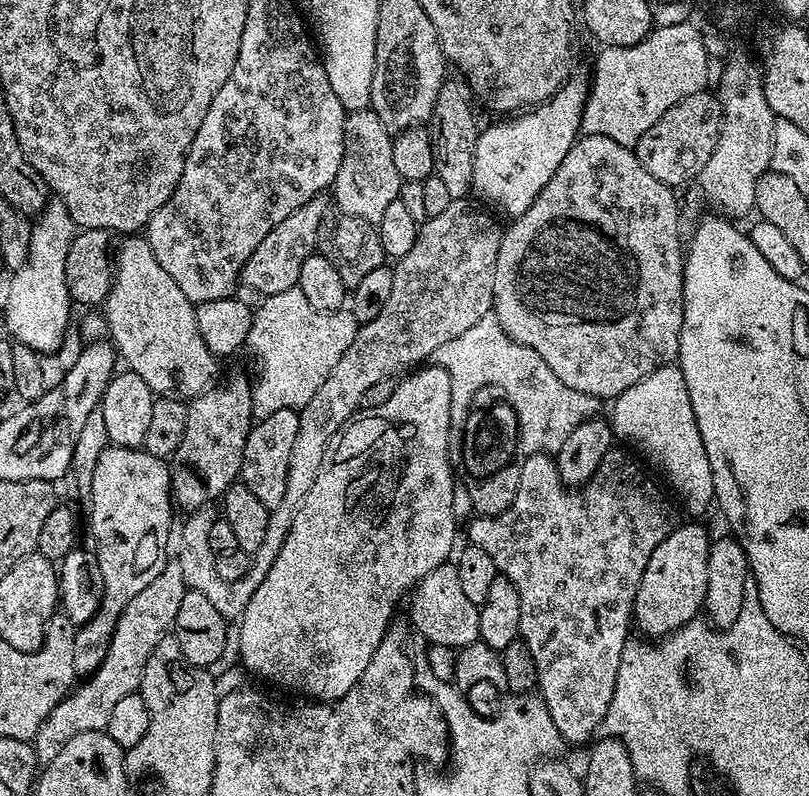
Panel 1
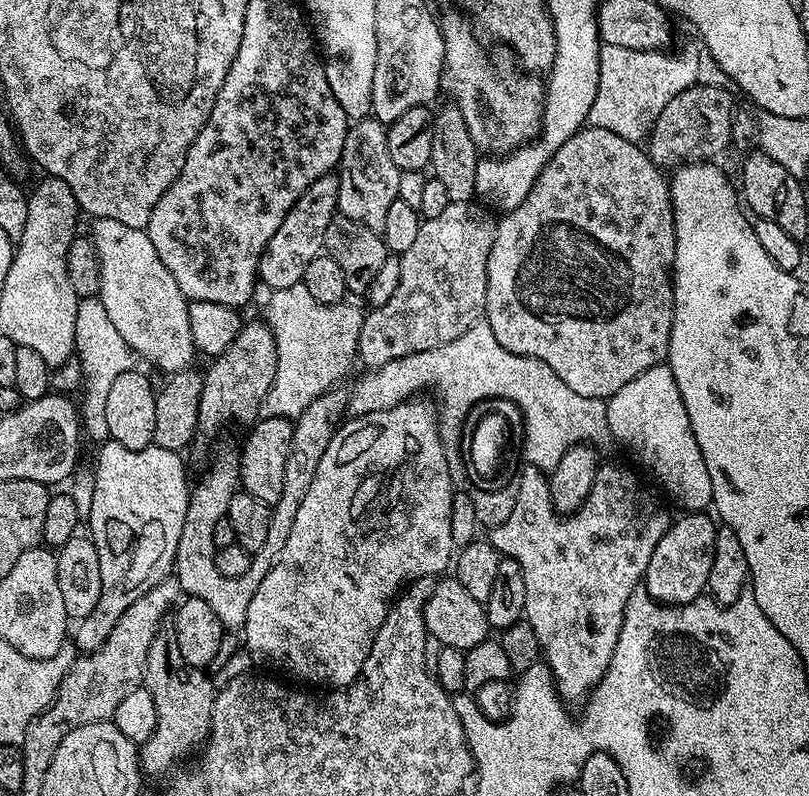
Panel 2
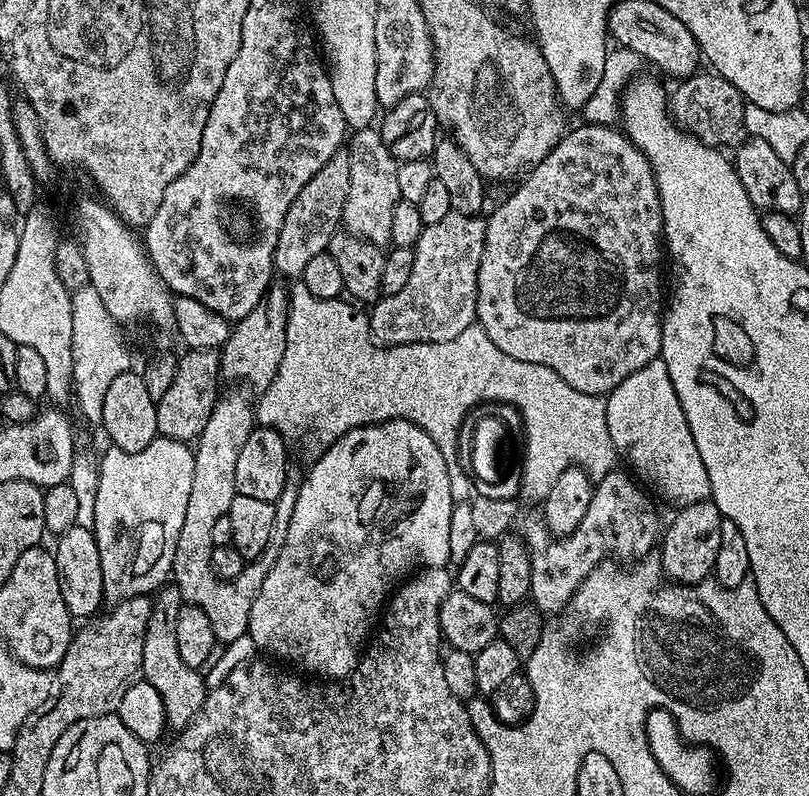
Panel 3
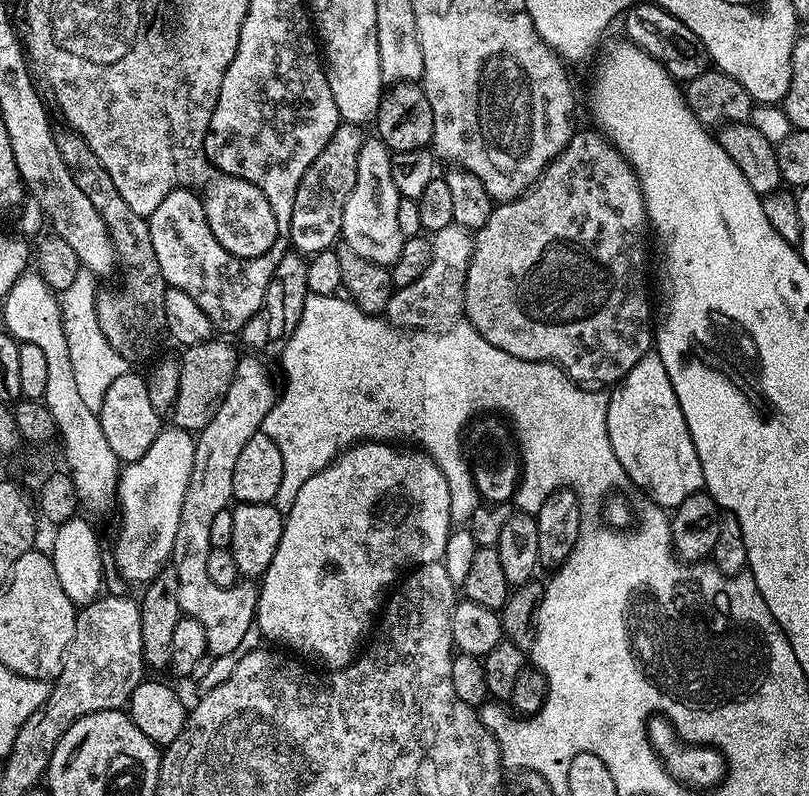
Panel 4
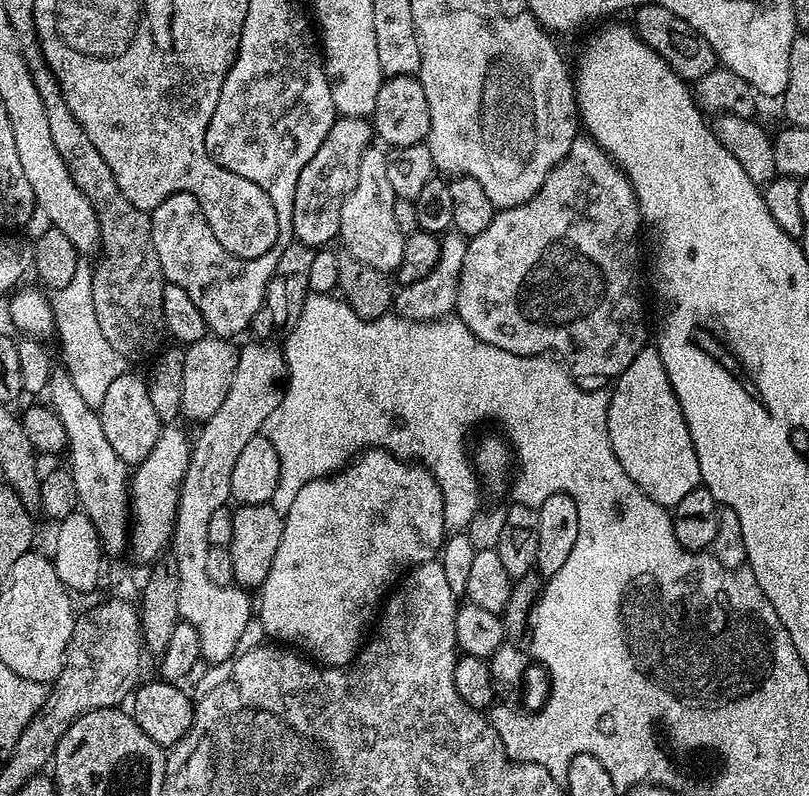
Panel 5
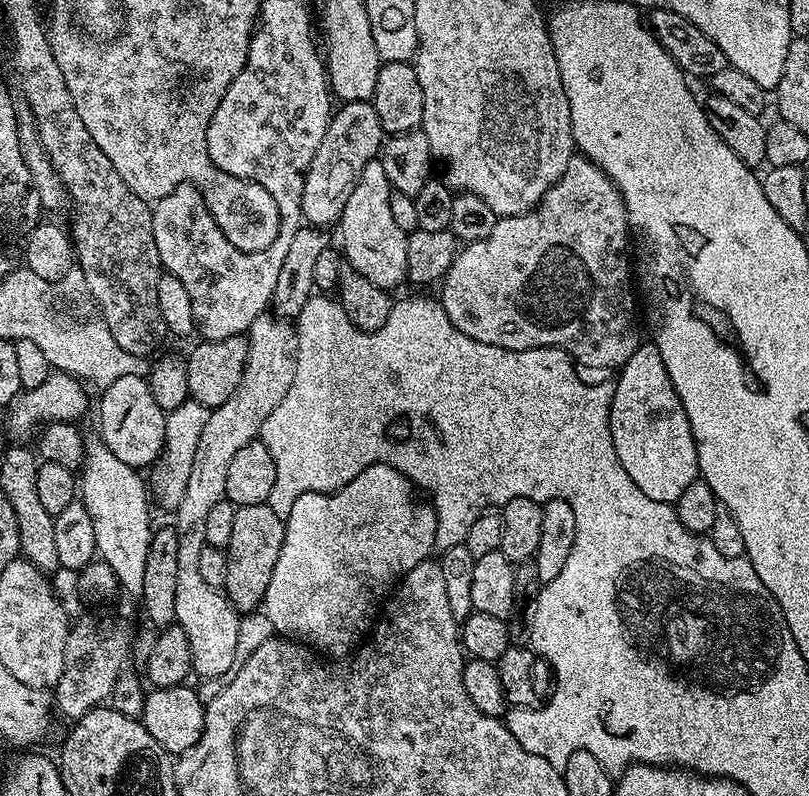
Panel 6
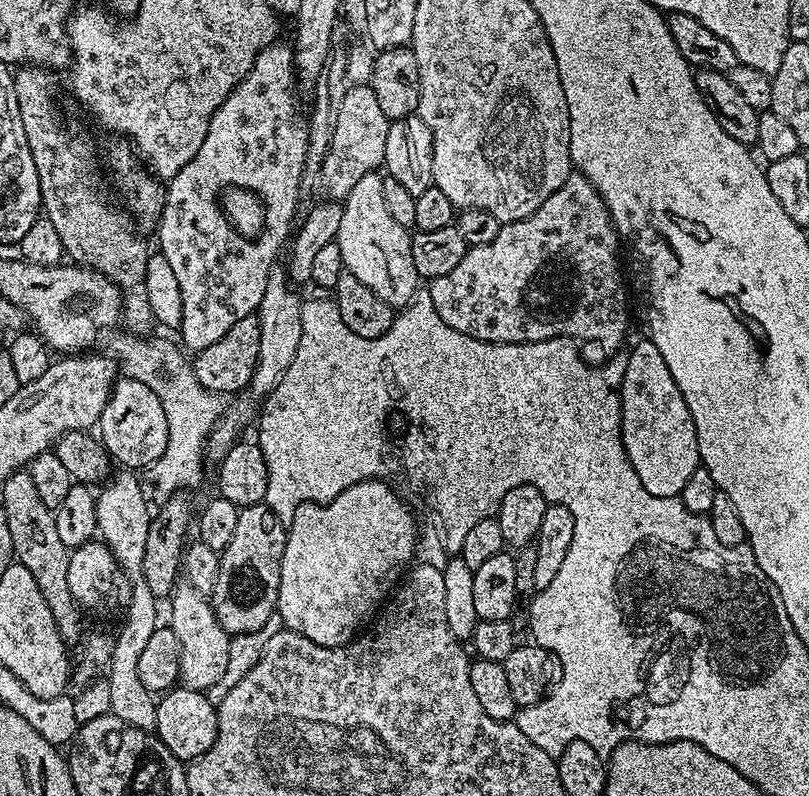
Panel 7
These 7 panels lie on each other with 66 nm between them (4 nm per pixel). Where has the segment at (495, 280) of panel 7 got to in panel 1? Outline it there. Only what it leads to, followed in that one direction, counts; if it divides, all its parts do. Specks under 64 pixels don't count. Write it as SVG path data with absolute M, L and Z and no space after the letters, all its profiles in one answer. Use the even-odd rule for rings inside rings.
M581 135L574 142L574 146L570 146L570 150L566 154L566 158L562 158L562 162L558 166L558 170L554 170L554 178L550 178L550 182L546 182L546 186L542 186L542 190L538 194L538 198L534 198L534 202L530 206L530 210L526 210L526 214L515 217L511 221L512 224L503 229L501 238L501 246L498 247L497 265L494 266L494 286L493 286L493 304L491 311L494 313L496 321L502 326L502 330L512 340L517 340L522 346L532 348L534 354L538 354L538 358L542 358L542 362L546 362L546 366L550 366L550 370L554 370L554 374L558 374L558 378L562 378L562 382L566 382L566 386L570 386L570 390L582 390L582 394L590 394L596 396L601 402L611 401L613 398L622 395L626 390L630 390L630 386L634 386L634 382L642 382L642 378L646 378L646 374L654 374L654 370L658 370L664 364L671 364L680 355L680 335L682 334L682 318L684 317L684 258L686 255L685 245L680 244L680 208L676 205L676 196L671 187L662 182L658 182L658 178L654 178L654 174L650 174L650 170L646 170L646 166L642 166L642 162L638 162L635 151L626 145L619 145L610 137L606 136L588 136Z

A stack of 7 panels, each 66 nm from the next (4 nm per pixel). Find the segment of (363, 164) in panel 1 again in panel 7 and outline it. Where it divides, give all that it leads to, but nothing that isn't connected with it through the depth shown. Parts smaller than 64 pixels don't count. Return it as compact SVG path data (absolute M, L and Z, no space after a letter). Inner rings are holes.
M379 171L365 174L354 185L354 190L350 190L342 202L342 226L338 226L334 243L338 250L342 250L345 272L354 274L354 278L370 286L370 290L374 290L382 302L386 302L393 310L399 310L411 302L421 278L414 270L413 233L398 226L398 221L390 215L386 197L382 194L383 185L384 176Z

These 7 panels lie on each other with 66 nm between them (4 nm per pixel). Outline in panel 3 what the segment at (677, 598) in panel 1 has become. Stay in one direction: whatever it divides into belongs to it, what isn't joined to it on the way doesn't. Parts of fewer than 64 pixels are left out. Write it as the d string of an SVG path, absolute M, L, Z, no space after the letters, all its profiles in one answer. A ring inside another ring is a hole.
M709 499L681 508L675 515L676 518L669 526L667 523L658 548L661 568L665 577L675 583L699 584L712 573L714 559L718 554L723 516Z

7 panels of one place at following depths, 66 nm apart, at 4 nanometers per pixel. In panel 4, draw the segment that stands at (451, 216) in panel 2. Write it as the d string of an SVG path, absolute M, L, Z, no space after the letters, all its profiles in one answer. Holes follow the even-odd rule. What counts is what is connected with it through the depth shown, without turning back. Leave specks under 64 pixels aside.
M452 223L433 233L426 270L409 286L395 289L384 311L391 327L409 331L444 331L464 316L465 282L473 254L473 233Z

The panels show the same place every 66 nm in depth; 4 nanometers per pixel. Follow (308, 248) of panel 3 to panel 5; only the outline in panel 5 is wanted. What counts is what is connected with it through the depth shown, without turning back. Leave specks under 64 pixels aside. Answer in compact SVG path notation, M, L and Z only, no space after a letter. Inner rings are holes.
M340 116L330 126L326 142L318 146L318 154L306 162L302 174L298 174L298 186L294 186L294 218L292 235L299 243L313 250L331 245L340 234L342 206L346 198L358 186L358 166L362 166L362 154L374 140L374 129L363 116Z

